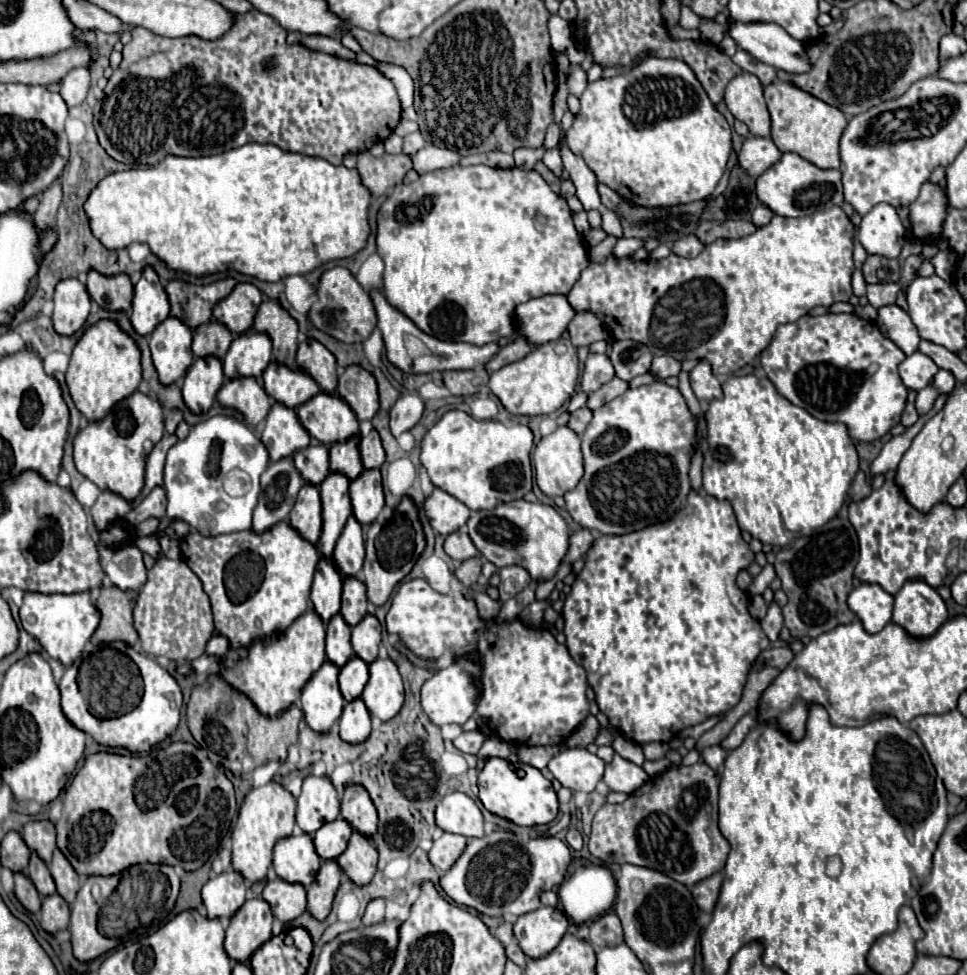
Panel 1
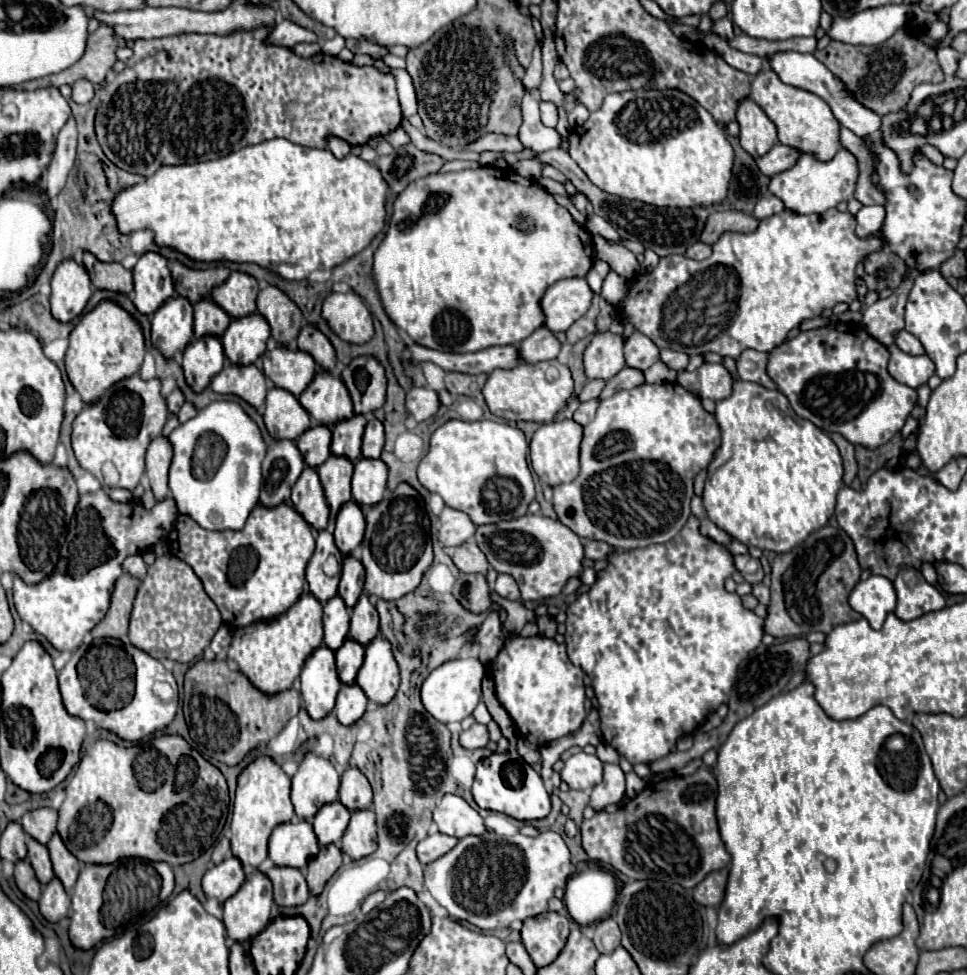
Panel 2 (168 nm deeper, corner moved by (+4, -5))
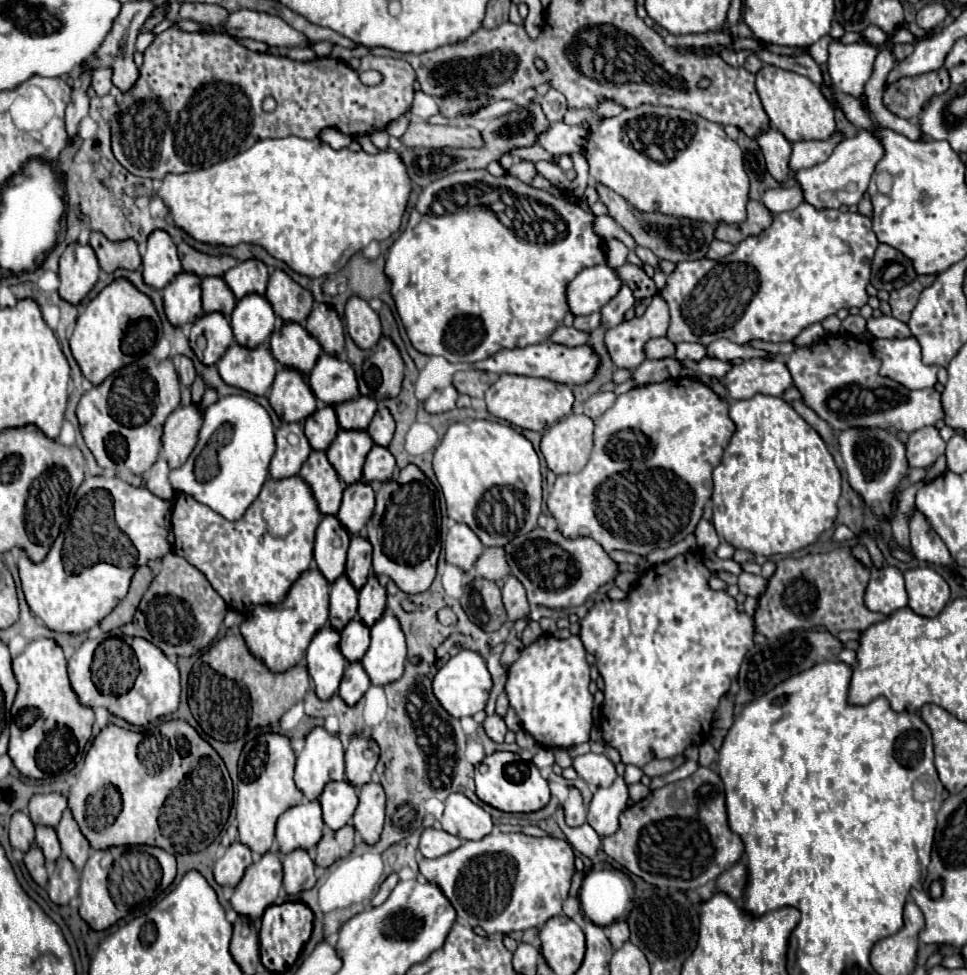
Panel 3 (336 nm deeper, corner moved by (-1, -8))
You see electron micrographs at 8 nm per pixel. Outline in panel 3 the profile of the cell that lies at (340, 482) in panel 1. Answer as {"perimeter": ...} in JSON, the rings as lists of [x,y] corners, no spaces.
{"perimeter":[[[339,431],[331,447],[327,449],[327,459],[337,471],[345,485],[353,485],[363,479],[363,463],[373,447],[373,439],[367,431]]]}

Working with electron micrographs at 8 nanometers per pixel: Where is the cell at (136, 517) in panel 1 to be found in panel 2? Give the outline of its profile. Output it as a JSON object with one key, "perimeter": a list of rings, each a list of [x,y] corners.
{"perimeter":[[[156,436],[146,452],[146,474],[150,478],[152,492],[156,500],[162,500],[168,496],[168,468],[172,462],[172,444],[166,436]]]}

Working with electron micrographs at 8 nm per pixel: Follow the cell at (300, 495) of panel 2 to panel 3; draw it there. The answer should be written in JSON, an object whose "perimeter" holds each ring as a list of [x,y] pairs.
{"perimeter":[[[311,451],[309,459],[299,471],[299,477],[311,487],[311,493],[323,515],[337,515],[345,483],[337,477],[335,469],[321,451]]]}

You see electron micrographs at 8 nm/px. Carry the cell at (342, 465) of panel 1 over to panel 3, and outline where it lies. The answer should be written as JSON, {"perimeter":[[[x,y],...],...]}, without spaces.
{"perimeter":[[[357,397],[353,401],[347,401],[335,407],[341,429],[363,429],[365,431],[375,411],[377,411],[377,403],[369,397]]]}

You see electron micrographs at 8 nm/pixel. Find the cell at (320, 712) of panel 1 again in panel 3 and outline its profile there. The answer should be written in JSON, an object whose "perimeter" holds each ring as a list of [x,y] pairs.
{"perimeter":[[[323,627],[307,649],[307,671],[315,683],[315,693],[321,701],[329,701],[337,695],[339,681],[343,677],[345,657],[339,651],[339,633]]]}

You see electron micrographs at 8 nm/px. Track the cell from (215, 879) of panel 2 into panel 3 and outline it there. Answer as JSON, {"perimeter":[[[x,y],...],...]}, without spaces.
{"perimeter":[[[233,843],[227,847],[225,855],[215,861],[213,875],[221,887],[237,887],[245,875],[245,869],[253,863],[249,847]]]}

